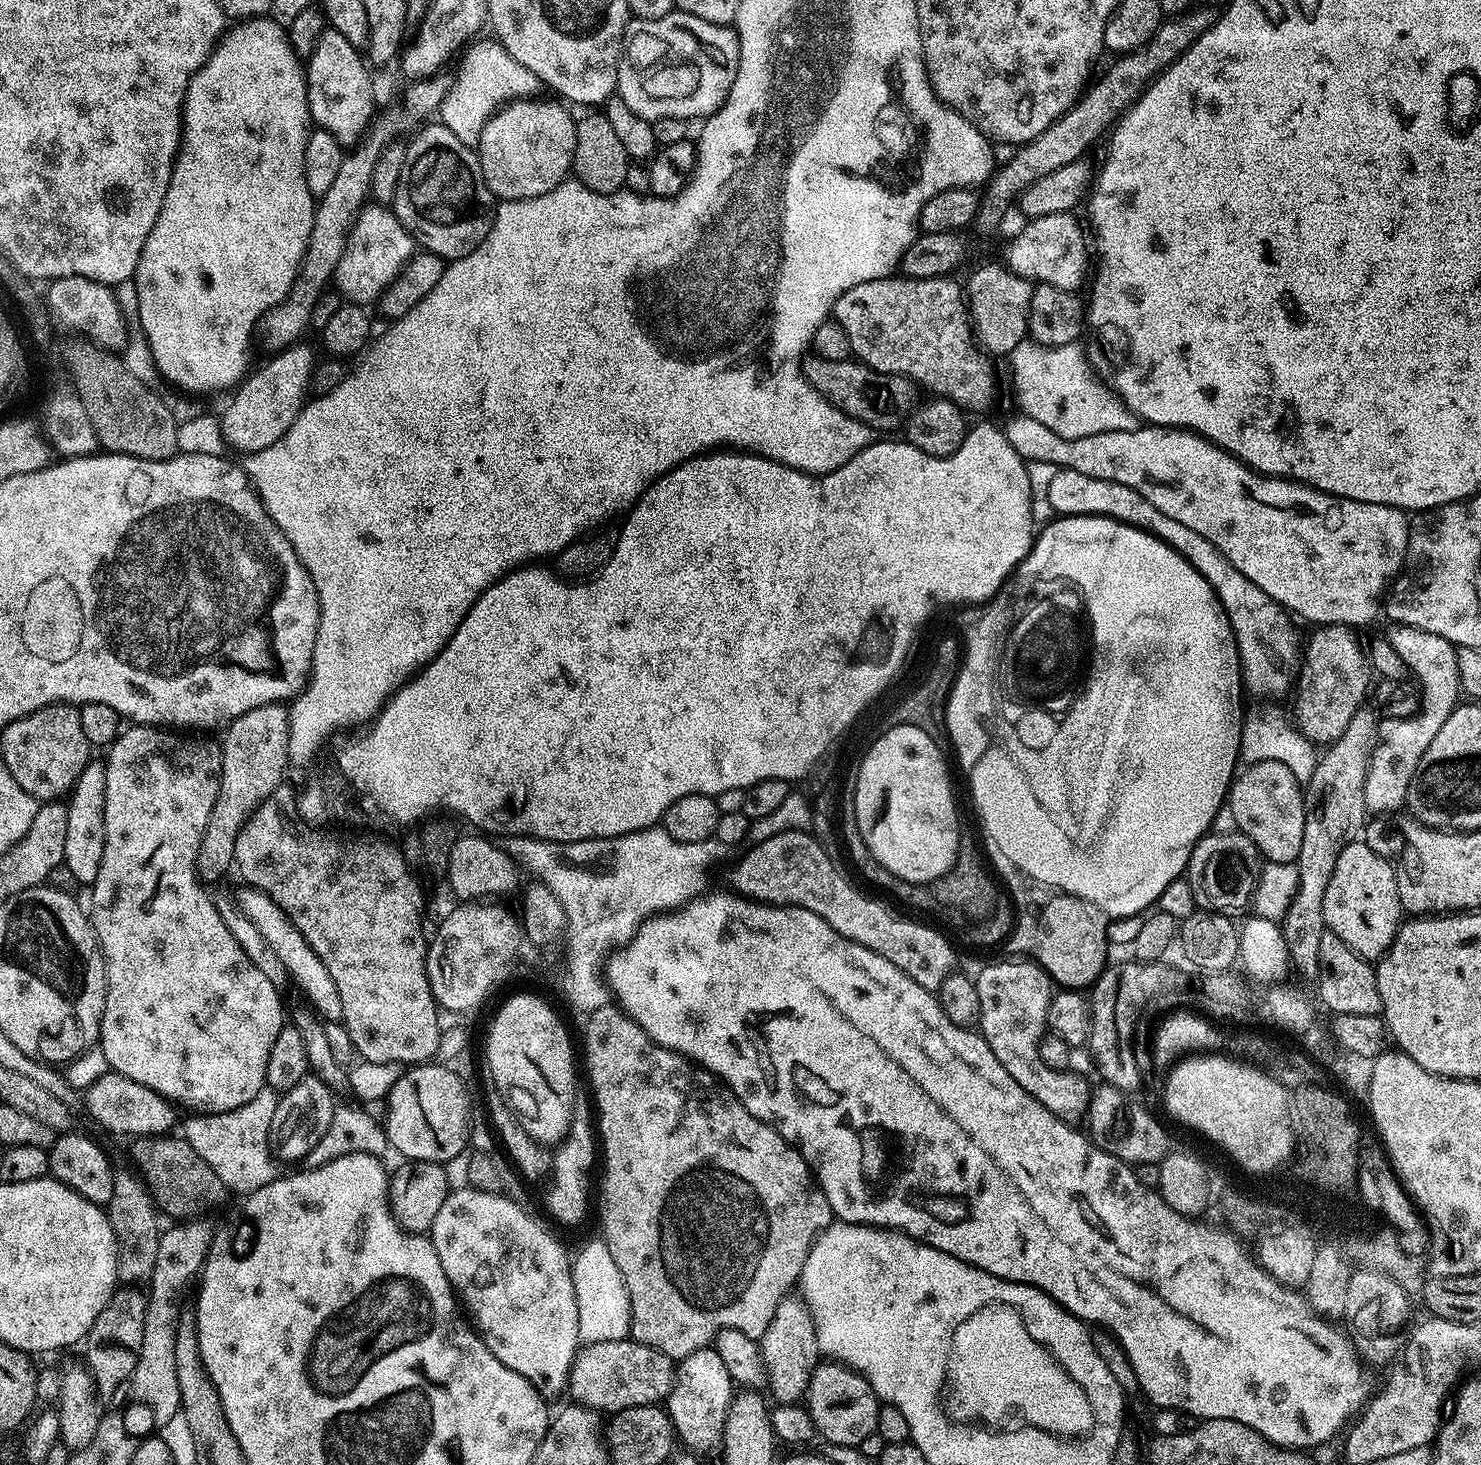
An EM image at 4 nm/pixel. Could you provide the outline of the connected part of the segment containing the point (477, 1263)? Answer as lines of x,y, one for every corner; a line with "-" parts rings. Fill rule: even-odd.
471,1186
449,1191
438,1218
434,1218
430,1239
452,1284
459,1303
468,1307
471,1323
484,1345
522,1378
531,1382
541,1396
553,1398
565,1391
572,1362
582,1341
578,1334
578,1302
572,1281
570,1252
563,1248
530,1213
508,1196
480,1192

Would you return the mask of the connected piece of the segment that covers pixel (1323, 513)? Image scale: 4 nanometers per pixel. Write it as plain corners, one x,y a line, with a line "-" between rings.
1023,414
1015,415
1010,417
1008,421
1003,421
1002,427
1010,446
1014,446
1014,450
1018,450
1020,457
1028,464
1050,462
1057,470
1062,468
1078,470
1078,474
1086,474
1089,478
1122,482
1122,486
1130,486
1130,490
1138,490
1138,494
1142,494
1142,498
1146,498
1146,502
1150,502
1150,506
1162,510
1162,514
1166,514
1166,518
1174,518
1174,522
1182,522
1182,526
1190,526
1190,530
1194,530
1194,534
1202,534
1202,538
1206,538
1206,542
1215,546
1239,572
1246,574
1246,578
1250,578
1250,582
1254,582
1254,586
1258,586
1270,598
1277,600
1282,607
1288,609
1289,613
1295,614
1297,617
1300,615
1302,619
1309,620
1312,626
1322,624
1357,626
1356,624
1370,623
1379,612
1381,615
1382,597
1403,569
1404,559
1408,553
1408,534
1410,531
1410,520
1403,508
1395,508
1389,504
1358,502
1345,496
1335,496
1332,492
1323,492
1317,488
1311,488
1308,484
1300,483
1299,480
1289,480
1282,476
1265,476
1263,472
1257,472
1256,469
1248,467
1239,456
1232,455
1225,448
1220,448
1219,445
1213,444
1205,436
1187,428
1137,426
1130,430
1090,434
1090,438
1062,438
1062,434
1054,434
1054,430
1042,426
1042,422
1038,422
1034,418

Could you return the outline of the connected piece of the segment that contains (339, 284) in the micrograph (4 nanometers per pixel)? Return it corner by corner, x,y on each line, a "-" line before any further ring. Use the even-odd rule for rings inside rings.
365,206
356,215
348,241
340,261
336,266
334,277
335,291
347,303
361,306
372,306
372,303
383,294
384,288
392,284
392,279
404,268
404,263
412,256
414,241
388,206

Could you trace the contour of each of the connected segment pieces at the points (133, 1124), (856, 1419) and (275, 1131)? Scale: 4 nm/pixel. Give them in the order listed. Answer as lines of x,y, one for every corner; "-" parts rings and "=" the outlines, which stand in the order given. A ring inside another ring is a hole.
111,1070
93,1081
83,1093
83,1098
84,1108
92,1115
93,1122
116,1136
163,1137
171,1133
171,1128
178,1124
177,1109
171,1100
166,1100
154,1090
=
821,1362
812,1371
806,1407
821,1441
855,1448
860,1445
862,1438
875,1432
882,1403
865,1376
839,1362
=
306,1078
298,1082
298,1086
294,1086
289,1092
283,1093
277,1099
280,1101
277,1102
272,1116
270,1112
270,1119
266,1124
266,1144
271,1155
273,1152
280,1160
303,1161
307,1158
310,1150
318,1146
322,1134
330,1130
332,1115
338,1107
337,1101
332,1099
334,1099
332,1089
315,1078

